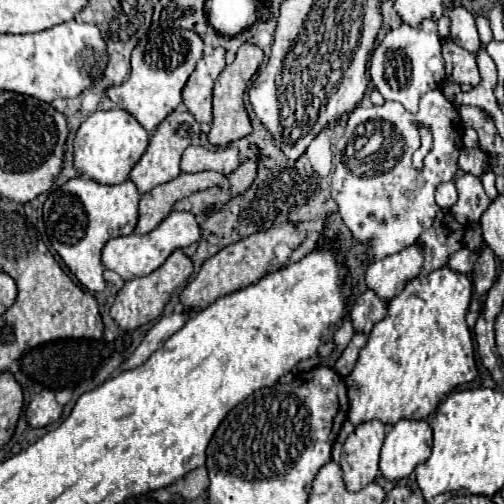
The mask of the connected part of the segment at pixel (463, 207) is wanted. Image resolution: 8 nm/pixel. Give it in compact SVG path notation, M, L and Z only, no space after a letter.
M462 174L454 182L456 182L456 188L458 188L458 202L450 208L452 216L462 226L476 224L480 220L482 212L490 204L490 198L486 196L486 192L482 188L480 178L472 176L472 174Z

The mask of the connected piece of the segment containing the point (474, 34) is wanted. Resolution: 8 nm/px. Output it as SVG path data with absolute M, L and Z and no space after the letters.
M462 6L448 8L448 16L452 20L452 26L450 26L452 40L460 48L476 54L480 50L480 38L478 38L478 30L476 30L476 24L474 24L474 16Z

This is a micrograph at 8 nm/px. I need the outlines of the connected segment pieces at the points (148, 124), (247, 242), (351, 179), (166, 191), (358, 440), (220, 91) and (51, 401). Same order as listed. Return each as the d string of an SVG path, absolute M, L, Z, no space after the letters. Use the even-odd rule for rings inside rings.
M152 28L134 48L132 52L132 72L128 80L118 86L106 90L110 100L120 106L122 110L130 112L150 134L156 126L182 104L182 94L168 92L182 92L186 80L194 72L198 60L202 58L204 42L196 32L182 30L182 28Z
M280 222L280 224L274 224L272 228L268 228L264 232L256 232L252 236L236 242L236 244L222 248L218 254L208 258L204 262L202 270L198 272L198 276L182 290L180 300L192 312L202 310L202 308L210 306L214 300L218 300L220 296L228 296L240 288L246 288L246 286L258 282L268 272L274 272L274 270L288 266L296 260L302 260L304 256L308 256L308 252L312 252L312 248L316 248L320 236L322 236L320 232L300 232L296 222ZM280 244L286 244L290 248L290 256L282 264L274 264L272 256L274 256L276 246L280 246Z
M440 90L424 94L416 114L398 102L384 102L382 106L364 104L350 112L346 132L336 144L332 198L354 240L366 244L368 262L402 252L432 226L438 212L434 192L440 182L452 180L458 172L462 134L460 114ZM418 126L432 128L434 136L434 146L424 158L422 170L412 168L412 154L420 148Z
M182 172L178 178L142 194L140 220L134 232L136 234L152 232L172 212L174 202L178 202L184 196L190 196L192 192L206 190L212 186L228 188L228 176L222 172L196 172L196 174Z
M368 420L354 428L342 446L342 470L348 490L360 490L378 474L380 450L386 436L386 424Z
M244 42L236 52L236 60L232 64L228 64L222 70L222 74L218 76L218 80L214 84L214 120L212 120L212 130L208 134L210 144L228 146L232 140L244 138L252 132L252 124L250 124L250 118L248 118L246 106L244 106L244 92L246 92L246 84L256 74L262 58L264 58L262 50L256 44Z
M52 390L38 392L26 408L26 420L32 428L44 428L56 422L60 416L62 416L62 406L56 402Z

